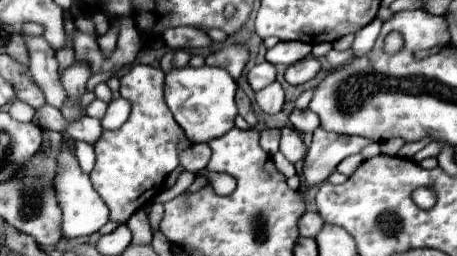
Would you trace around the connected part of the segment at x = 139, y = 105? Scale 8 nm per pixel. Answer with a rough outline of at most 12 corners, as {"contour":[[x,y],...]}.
{"contour":[[134,64],[120,129],[96,141],[93,186],[124,225],[190,143],[162,69]]}

